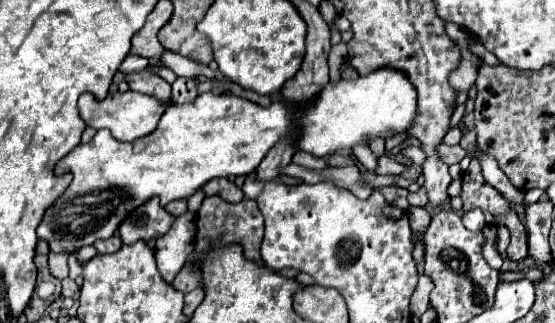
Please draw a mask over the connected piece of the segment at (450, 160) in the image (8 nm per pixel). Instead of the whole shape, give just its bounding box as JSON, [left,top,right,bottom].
[438,144,466,164]

